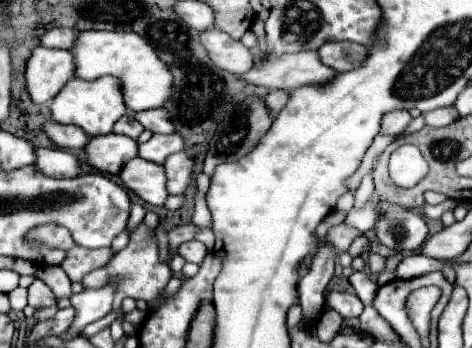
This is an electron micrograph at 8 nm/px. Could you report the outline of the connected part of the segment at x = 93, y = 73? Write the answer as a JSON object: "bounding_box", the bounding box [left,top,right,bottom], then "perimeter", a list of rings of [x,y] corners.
{"bounding_box":[71,31,173,111],"perimeter":[[[83,31],[77,37],[75,47],[71,49],[75,55],[77,77],[93,81],[105,75],[113,75],[121,79],[123,99],[131,111],[149,111],[159,109],[171,97],[173,91],[173,75],[169,67],[157,57],[153,47],[139,37],[137,33],[127,31]]]}

